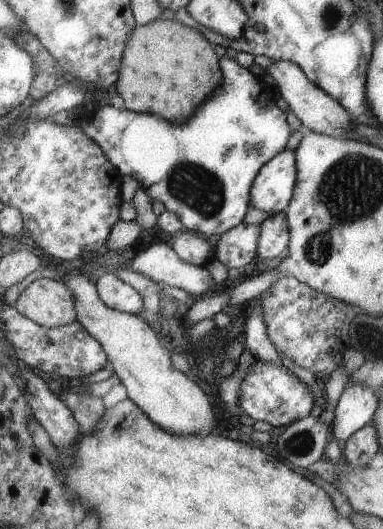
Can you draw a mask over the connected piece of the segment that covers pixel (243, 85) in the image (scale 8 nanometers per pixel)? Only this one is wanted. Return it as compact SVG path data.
M223 56L221 58L222 66L222 85L206 99L206 103L202 103L198 107L198 111L190 117L190 121L186 125L170 123L170 120L164 119L160 115L136 115L130 109L117 109L112 107L112 105L104 105L102 109L96 107L94 110L94 115L86 117L84 122L81 122L80 127L90 136L92 139L97 140L101 144L102 149L106 152L106 155L109 156L110 161L118 168L118 171L121 171L123 175L131 175L133 178L140 181L140 185L146 188L146 191L151 195L152 203L153 201L160 201L168 211L173 211L180 219L185 226L184 229L190 231L196 231L206 238L213 240L216 235L222 236L226 231L234 229L238 224L242 223L248 215L248 211L251 210L250 207L250 191L252 191L252 185L254 185L254 179L258 177L260 170L269 162L276 157L279 153L282 153L286 147L288 147L288 141L292 137L292 127L288 123L288 115L276 105L276 101L270 97L268 89L266 86L270 84L268 78L258 78L257 75L252 74L252 71L248 68L238 65L238 61L234 58L228 58Z

